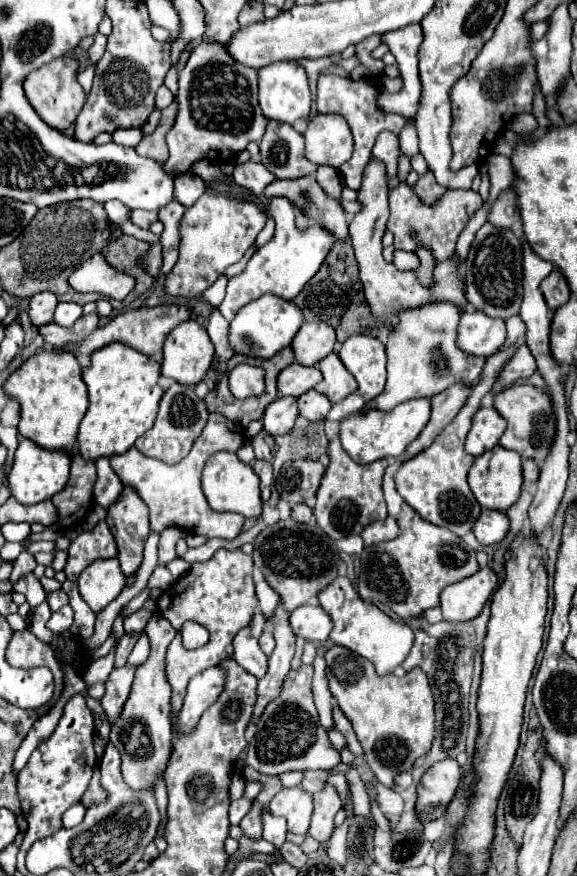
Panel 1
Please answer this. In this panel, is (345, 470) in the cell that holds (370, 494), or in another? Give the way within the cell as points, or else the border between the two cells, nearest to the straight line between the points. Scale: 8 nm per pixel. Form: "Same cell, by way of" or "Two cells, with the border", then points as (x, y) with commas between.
Same cell, by way of (355, 485)

